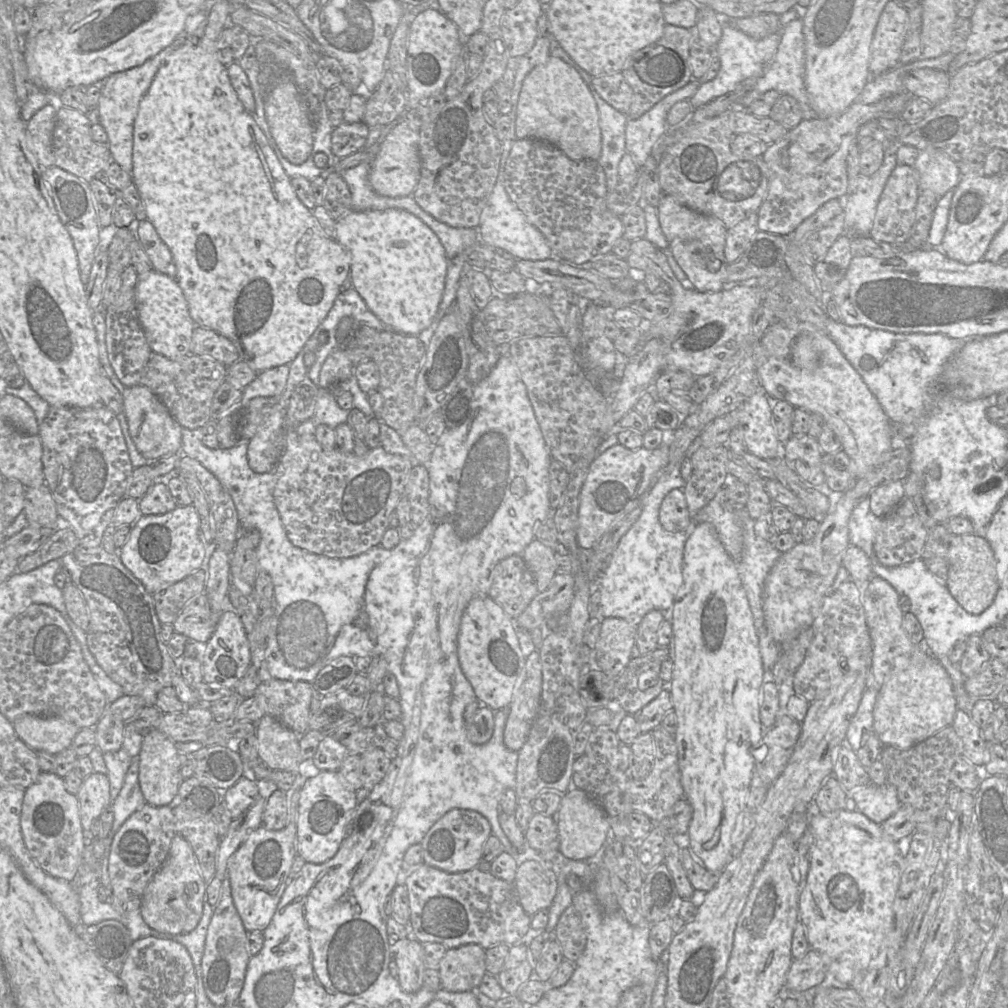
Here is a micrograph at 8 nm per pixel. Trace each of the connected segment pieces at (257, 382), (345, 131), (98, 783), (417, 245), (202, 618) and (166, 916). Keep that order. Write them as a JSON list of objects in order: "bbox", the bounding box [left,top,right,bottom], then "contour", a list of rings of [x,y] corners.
[{"bbox":[240,364,289,405],"contour":[[[289,364],[276,366],[257,374],[255,379],[242,390],[240,405],[255,397],[279,397],[285,389]]]},{"bbox":[331,122,370,159],"contour":[[[363,122],[341,123],[334,128],[331,149],[336,158],[342,159],[364,149],[370,128]]]},{"bbox":[76,771,111,832],"contour":[[[94,771],[83,779],[76,796],[79,801],[81,825],[85,832],[90,831],[93,821],[111,805],[108,776]]]},{"bbox":[336,208,449,336],"contour":[[[398,208],[352,210],[336,221],[336,241],[350,253],[353,288],[387,328],[418,336],[432,324],[449,260],[438,236],[421,219]]]},{"bbox":[173,592,221,643],"contour":[[[203,592],[186,604],[173,623],[173,629],[175,633],[186,636],[189,641],[207,643],[221,615],[212,612],[206,593]]]},{"bbox":[140,834,206,935],"contour":[[[176,834],[167,859],[154,874],[142,896],[140,912],[143,920],[150,928],[164,934],[178,935],[192,931],[202,917],[206,887],[191,845]]]}]

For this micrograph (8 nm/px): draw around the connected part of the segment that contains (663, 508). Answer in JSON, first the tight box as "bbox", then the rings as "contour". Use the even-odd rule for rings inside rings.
{"bbox":[659,489,693,533],"contour":[[[683,489],[671,490],[660,506],[659,521],[669,533],[689,532],[693,526],[692,518]]]}

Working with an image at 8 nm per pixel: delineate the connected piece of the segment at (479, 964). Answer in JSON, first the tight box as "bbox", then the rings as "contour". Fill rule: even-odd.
{"bbox":[439,944,486,992],"contour":[[[478,944],[447,949],[439,967],[441,986],[451,992],[476,991],[486,973],[486,950]]]}

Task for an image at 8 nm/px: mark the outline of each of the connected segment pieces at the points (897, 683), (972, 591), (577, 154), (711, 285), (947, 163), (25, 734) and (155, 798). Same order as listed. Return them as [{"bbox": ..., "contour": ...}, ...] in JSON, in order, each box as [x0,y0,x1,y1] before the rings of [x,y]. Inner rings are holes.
[{"bbox":[874,647,957,749],"contour":[[[917,647],[912,654],[895,658],[892,671],[879,688],[874,707],[874,731],[883,746],[908,749],[951,725],[957,710],[957,700],[948,673],[925,647]]]},{"bbox":[945,534,998,613],"contour":[[[976,534],[953,535],[948,550],[949,570],[945,581],[951,595],[968,613],[984,612],[998,591],[996,559],[987,540]]]},{"bbox":[516,55,602,161],"contour":[[[550,55],[526,75],[516,111],[516,138],[535,138],[548,142],[574,161],[598,161],[602,138],[597,104],[573,66]]]},{"bbox":[657,194,728,292],"contour":[[[663,194],[657,208],[661,229],[669,243],[673,256],[700,292],[718,292],[726,282],[728,263],[724,249],[728,229],[715,217],[707,216],[678,203],[672,196]]]},{"bbox":[913,149,961,198],"contour":[[[938,149],[920,151],[913,167],[918,172],[919,193],[931,190],[938,198],[954,190],[961,179],[958,164]]]},{"bbox":[13,714,80,755],"contour":[[[25,714],[13,721],[18,738],[35,751],[56,755],[70,747],[80,730],[78,726],[59,716]]]},{"bbox":[138,728,183,806],"contour":[[[156,728],[144,733],[142,746],[138,755],[139,783],[145,801],[153,806],[173,805],[177,800],[178,790],[183,778],[176,742]]]}]

